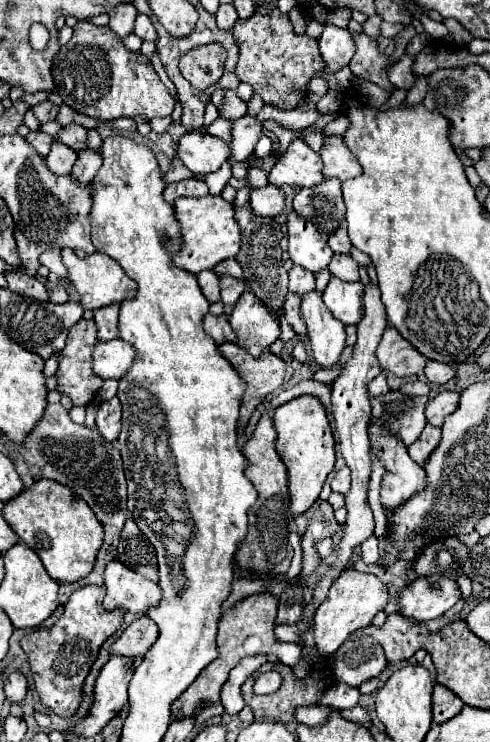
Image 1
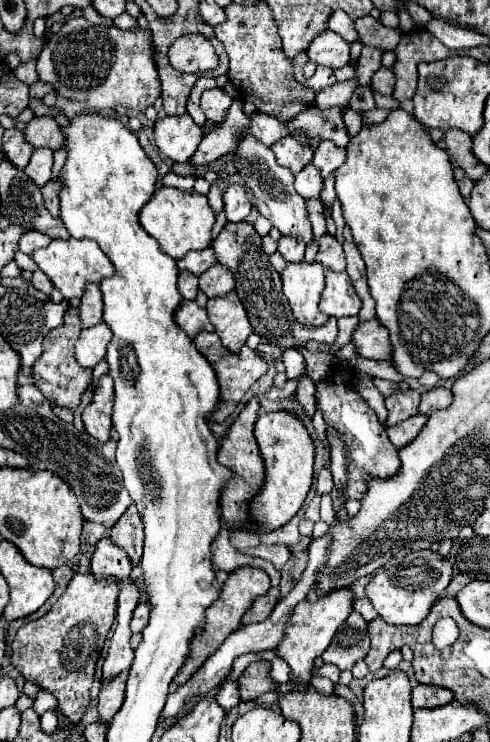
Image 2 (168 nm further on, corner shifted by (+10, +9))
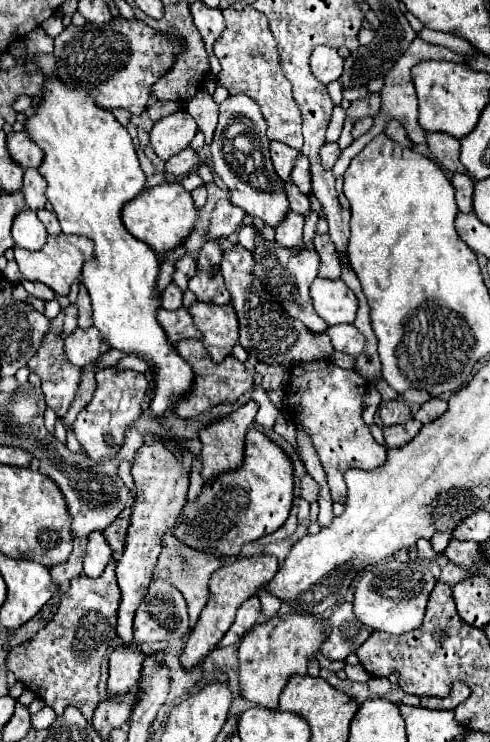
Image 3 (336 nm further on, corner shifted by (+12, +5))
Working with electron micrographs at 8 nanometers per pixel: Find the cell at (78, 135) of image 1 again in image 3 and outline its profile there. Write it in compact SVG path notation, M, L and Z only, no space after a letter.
M24 130L10 132L6 138L6 148L8 148L10 158L22 168L38 168L40 160L44 158L40 148L36 148L36 144L28 140L28 134Z

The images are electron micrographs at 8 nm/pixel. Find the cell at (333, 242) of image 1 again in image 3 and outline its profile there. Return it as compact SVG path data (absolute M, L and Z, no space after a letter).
M286 182L284 188L286 188L286 196L288 196L288 202L290 202L290 208L294 212L302 212L302 216L308 216L308 212L310 212L308 196L302 194L294 182Z

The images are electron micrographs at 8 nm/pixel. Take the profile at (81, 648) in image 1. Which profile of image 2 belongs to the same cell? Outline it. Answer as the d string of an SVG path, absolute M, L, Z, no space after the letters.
M76 574L70 580L66 592L52 606L52 610L46 616L42 616L38 622L28 622L28 624L20 626L20 630L16 632L16 638L12 642L12 664L22 672L22 676L28 682L34 682L36 686L52 692L58 700L60 712L64 712L72 724L76 724L82 718L82 714L90 702L88 690L92 686L94 666L96 666L96 660L104 646L106 634L112 626L114 614L116 614L118 594L120 594L120 588L118 588L116 580L96 580L92 574Z

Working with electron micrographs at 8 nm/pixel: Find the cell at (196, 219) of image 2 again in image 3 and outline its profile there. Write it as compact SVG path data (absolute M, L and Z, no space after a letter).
M178 182L144 188L122 210L122 222L126 230L134 238L146 242L154 252L168 252L176 248L176 244L182 244L194 230L196 220L198 220L198 208L194 206L190 192L186 192Z

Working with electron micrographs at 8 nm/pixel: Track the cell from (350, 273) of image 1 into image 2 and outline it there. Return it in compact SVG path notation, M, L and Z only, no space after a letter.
M326 234L326 236L322 236L322 240L318 240L318 246L320 246L320 250L318 250L316 262L332 272L344 272L346 256L342 250L342 244L334 236Z

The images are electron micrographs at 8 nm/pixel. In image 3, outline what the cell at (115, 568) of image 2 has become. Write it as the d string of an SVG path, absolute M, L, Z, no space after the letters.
M92 532L88 536L88 546L84 552L84 574L86 576L100 576L112 558L112 550L108 548L102 532Z

